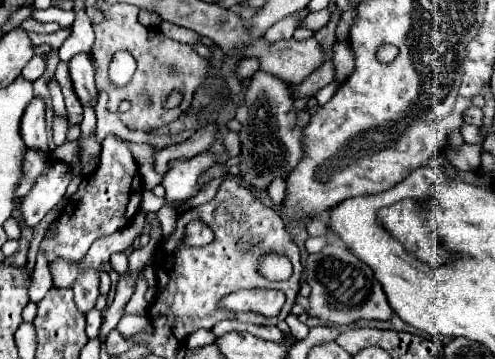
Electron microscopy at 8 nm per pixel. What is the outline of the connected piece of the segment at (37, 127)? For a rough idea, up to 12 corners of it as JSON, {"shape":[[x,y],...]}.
{"shape":[[32,98],[22,124],[28,148],[48,152],[46,100]]}

